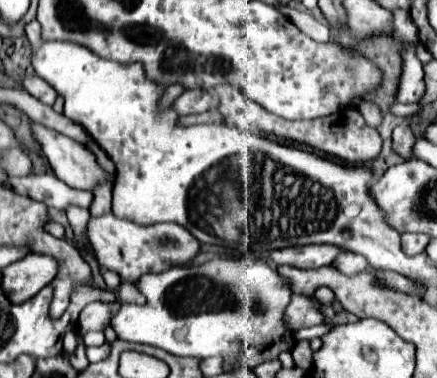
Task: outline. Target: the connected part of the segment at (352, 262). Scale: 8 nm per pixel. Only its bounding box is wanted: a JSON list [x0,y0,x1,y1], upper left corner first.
[331,252,367,276]

